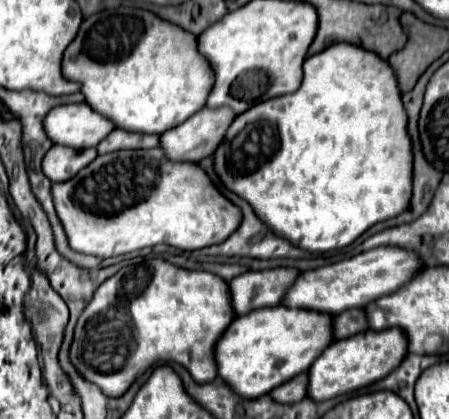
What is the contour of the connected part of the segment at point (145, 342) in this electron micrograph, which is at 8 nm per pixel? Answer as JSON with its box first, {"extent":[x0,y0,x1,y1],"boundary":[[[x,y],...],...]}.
{"extent":[68,259,234,397],"boundary":[[[146,259],[144,263],[122,267],[114,277],[106,279],[96,289],[96,293],[92,295],[90,303],[86,305],[86,309],[82,311],[76,323],[68,357],[70,357],[70,363],[86,381],[98,385],[102,393],[110,397],[122,397],[128,391],[128,387],[150,365],[158,361],[180,363],[190,371],[190,375],[194,375],[196,383],[208,383],[210,379],[216,377],[216,363],[212,355],[214,345],[224,333],[224,329],[232,323],[232,319],[234,319],[234,311],[230,307],[226,281],[206,271],[186,271],[162,259]]]}

